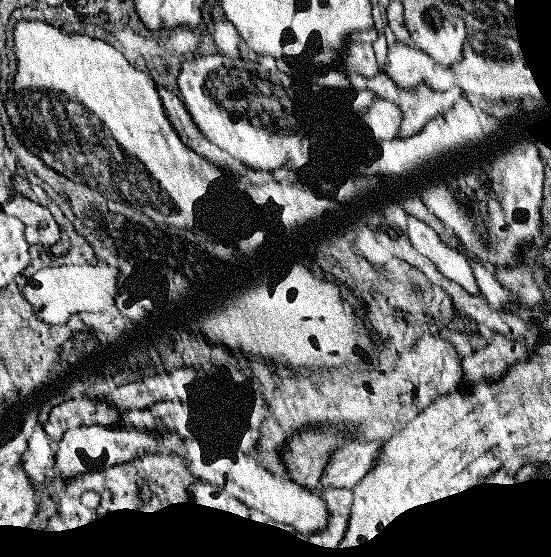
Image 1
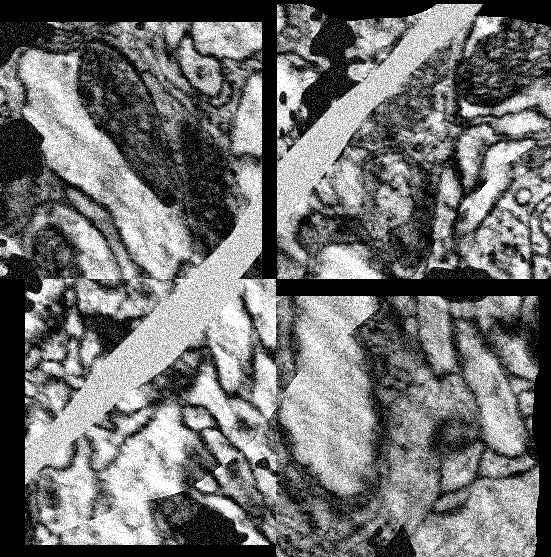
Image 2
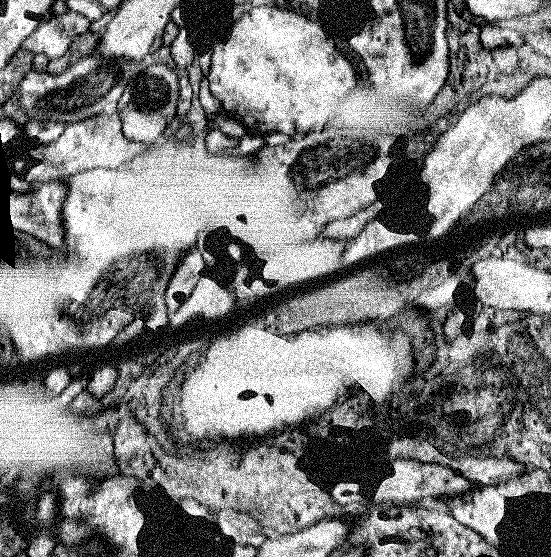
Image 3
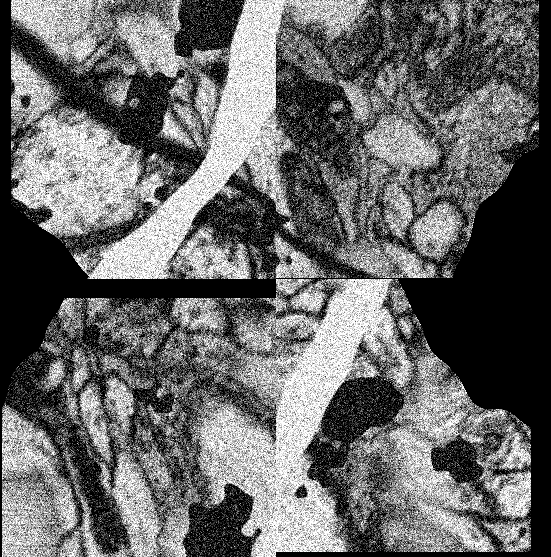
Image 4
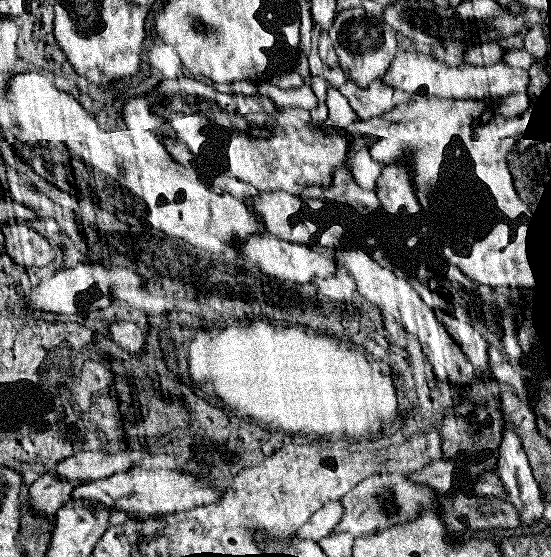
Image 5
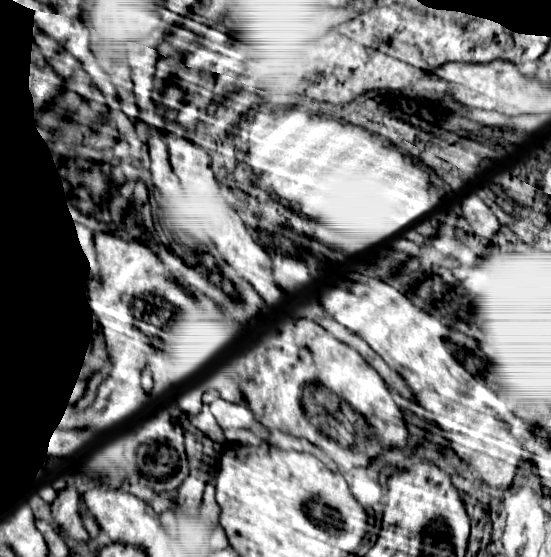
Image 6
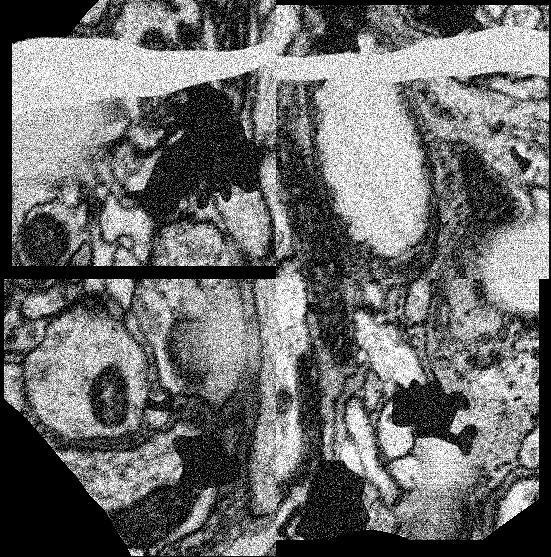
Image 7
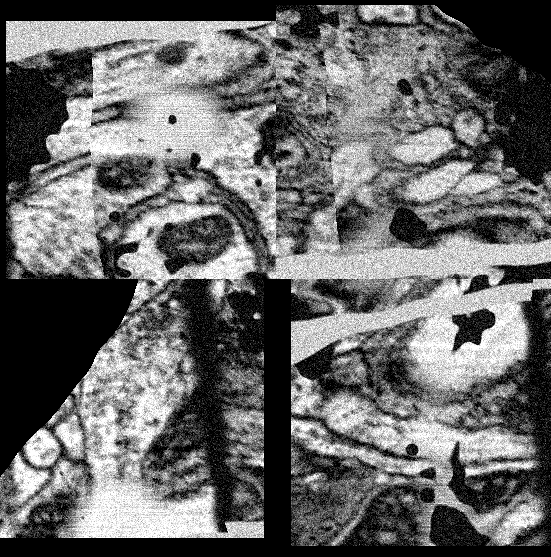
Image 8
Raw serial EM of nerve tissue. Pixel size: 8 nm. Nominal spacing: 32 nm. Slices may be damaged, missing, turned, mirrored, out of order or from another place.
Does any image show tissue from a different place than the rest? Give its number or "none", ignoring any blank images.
none

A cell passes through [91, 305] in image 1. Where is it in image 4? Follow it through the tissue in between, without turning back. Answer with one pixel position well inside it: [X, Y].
[392, 139]

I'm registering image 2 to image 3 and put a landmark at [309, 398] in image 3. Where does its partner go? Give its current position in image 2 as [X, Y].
[348, 361]

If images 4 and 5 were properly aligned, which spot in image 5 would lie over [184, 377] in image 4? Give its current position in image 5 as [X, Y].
[409, 421]

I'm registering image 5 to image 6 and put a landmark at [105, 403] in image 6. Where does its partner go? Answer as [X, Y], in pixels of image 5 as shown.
[461, 127]

